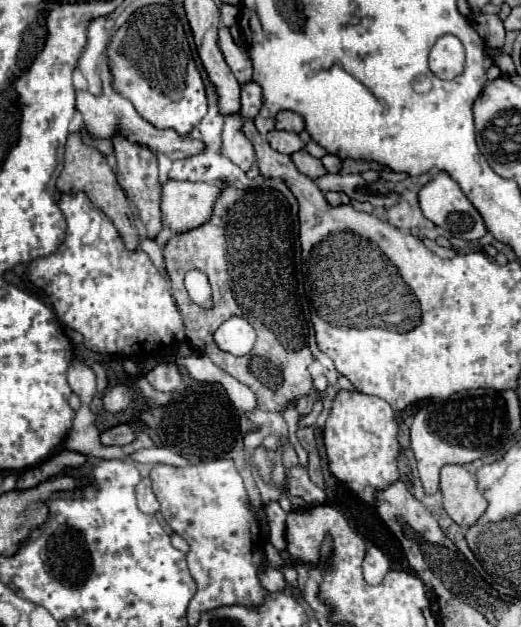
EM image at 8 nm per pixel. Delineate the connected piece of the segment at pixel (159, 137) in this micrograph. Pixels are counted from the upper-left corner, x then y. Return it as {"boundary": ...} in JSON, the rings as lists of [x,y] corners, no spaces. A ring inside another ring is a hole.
{"boundary":[[[103,59],[101,83],[103,83],[101,95],[91,95],[89,91],[77,91],[77,109],[83,115],[83,123],[89,135],[99,139],[113,139],[115,135],[123,135],[127,141],[145,145],[153,153],[163,153],[171,159],[183,159],[187,155],[195,155],[195,151],[203,151],[203,143],[195,143],[195,139],[189,139],[189,137],[179,137],[171,129],[157,129],[151,123],[147,123],[143,117],[139,117],[135,107],[127,99],[123,99],[119,93],[113,91],[107,59]]]}

